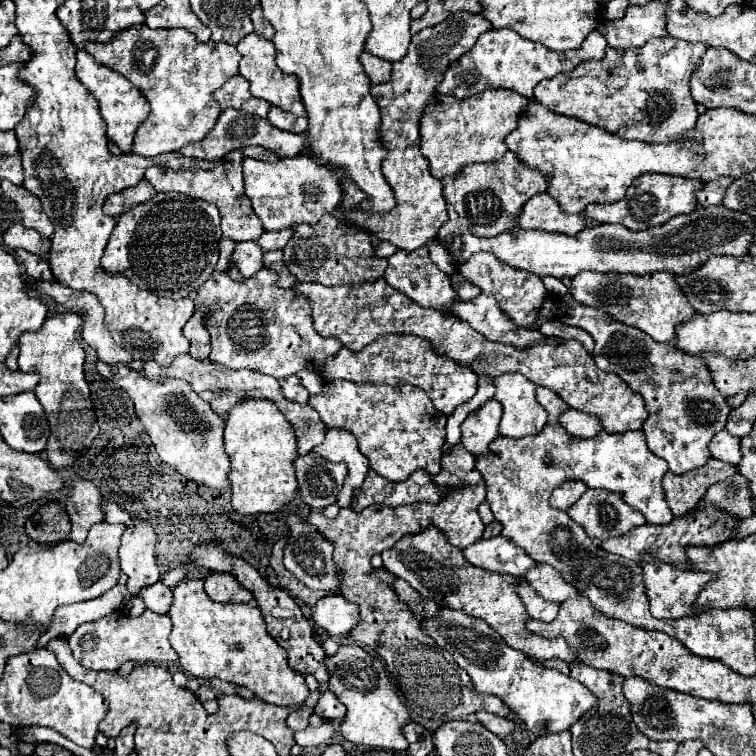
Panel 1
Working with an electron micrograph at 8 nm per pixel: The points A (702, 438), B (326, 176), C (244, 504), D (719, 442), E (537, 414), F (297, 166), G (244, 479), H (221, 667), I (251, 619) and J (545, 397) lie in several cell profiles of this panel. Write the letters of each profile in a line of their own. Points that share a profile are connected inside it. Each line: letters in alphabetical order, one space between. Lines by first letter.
A
B F
C G
D
E
H I
J

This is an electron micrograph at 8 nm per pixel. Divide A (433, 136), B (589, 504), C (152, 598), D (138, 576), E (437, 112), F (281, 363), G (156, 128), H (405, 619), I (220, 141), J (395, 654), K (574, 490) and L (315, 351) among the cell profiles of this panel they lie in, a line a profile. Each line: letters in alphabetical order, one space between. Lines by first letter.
A E
B
C
D
F L
G
H J
I
K

